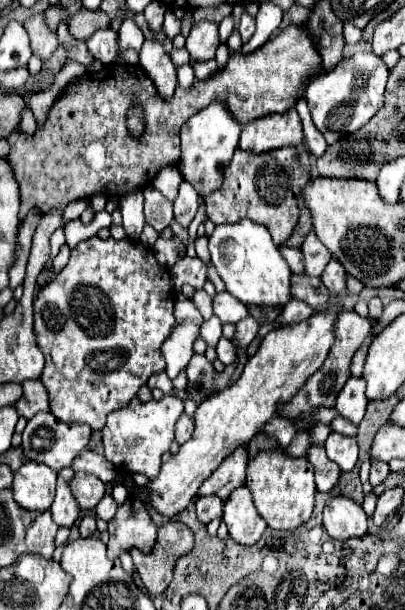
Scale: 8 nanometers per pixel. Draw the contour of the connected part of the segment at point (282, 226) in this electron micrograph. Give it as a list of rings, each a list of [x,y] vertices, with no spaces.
[[[304,145],[272,149],[260,155],[236,149],[234,159],[224,171],[224,185],[204,199],[206,217],[214,225],[228,225],[238,223],[240,219],[252,219],[254,223],[260,223],[270,231],[276,247],[282,247],[298,223],[298,199],[306,183],[310,183],[312,179],[308,157],[310,153]]]

